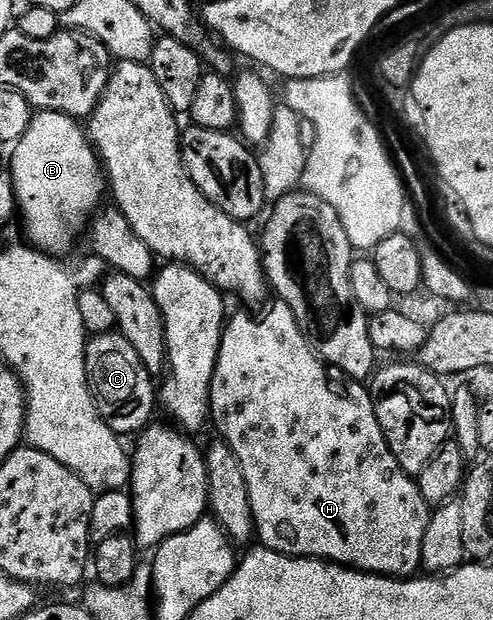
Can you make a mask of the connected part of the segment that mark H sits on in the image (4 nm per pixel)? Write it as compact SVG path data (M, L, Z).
M281 300L275 303L275 306L263 318L249 318L246 314L238 314L234 319L231 317L225 323L218 363L214 369L210 389L212 426L222 433L219 435L232 448L236 460L240 460L244 480L248 484L248 500L252 500L252 516L257 537L267 550L274 550L278 554L288 554L291 558L320 558L324 562L332 562L368 574L409 580L419 573L422 566L422 545L424 532L428 532L431 507L426 505L417 481L411 475L406 474L404 468L400 468L396 456L392 456L392 448L388 448L388 440L384 440L380 420L376 420L374 399L366 392L362 392L359 398L345 398L330 383L323 359L316 353L313 345L309 346L306 343L309 342L307 335L302 333L296 316L288 308L288 304Z

